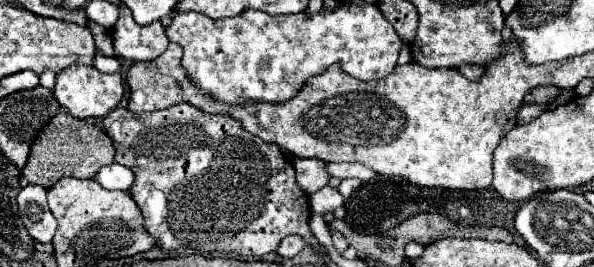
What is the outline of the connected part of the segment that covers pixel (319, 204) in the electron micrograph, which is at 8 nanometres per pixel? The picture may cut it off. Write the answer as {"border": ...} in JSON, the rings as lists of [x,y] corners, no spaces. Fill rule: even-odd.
{"border":[[[322,187],[314,195],[310,195],[310,209],[314,213],[326,215],[326,213],[332,213],[340,205],[344,205],[344,197],[332,187]]]}

